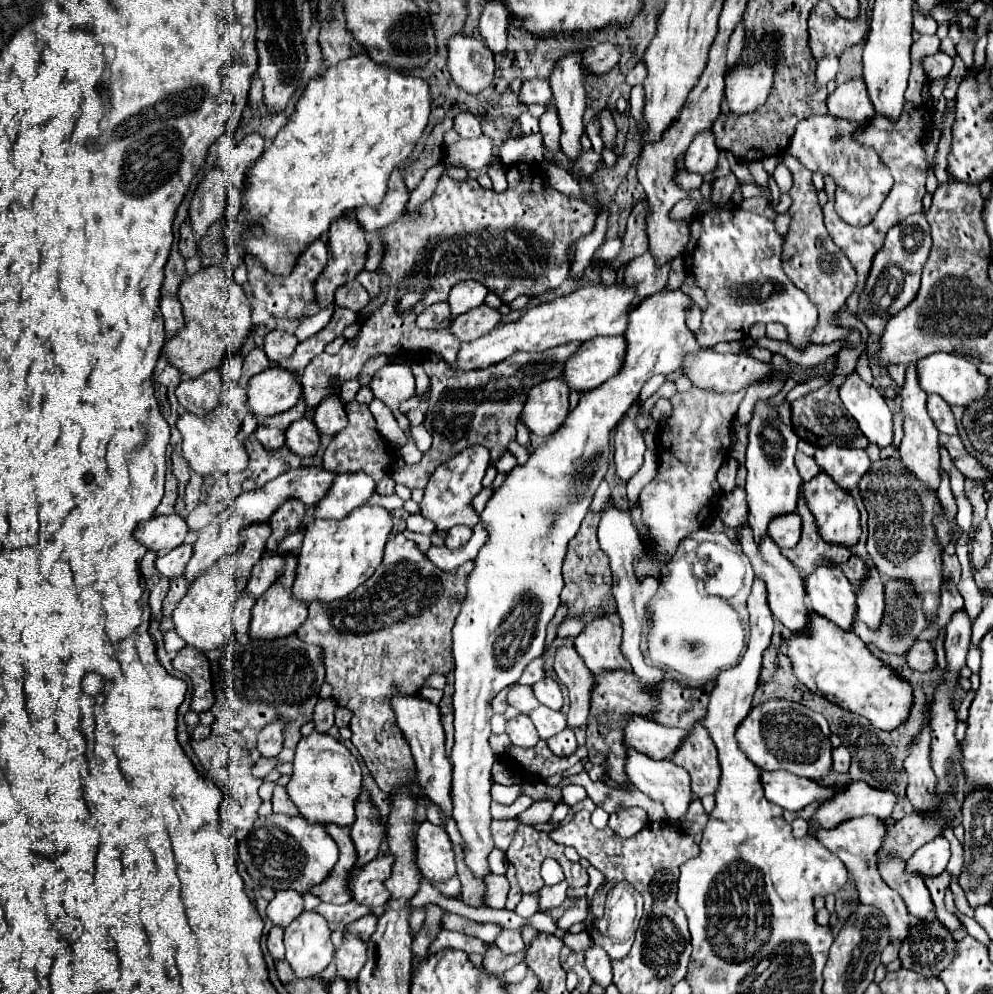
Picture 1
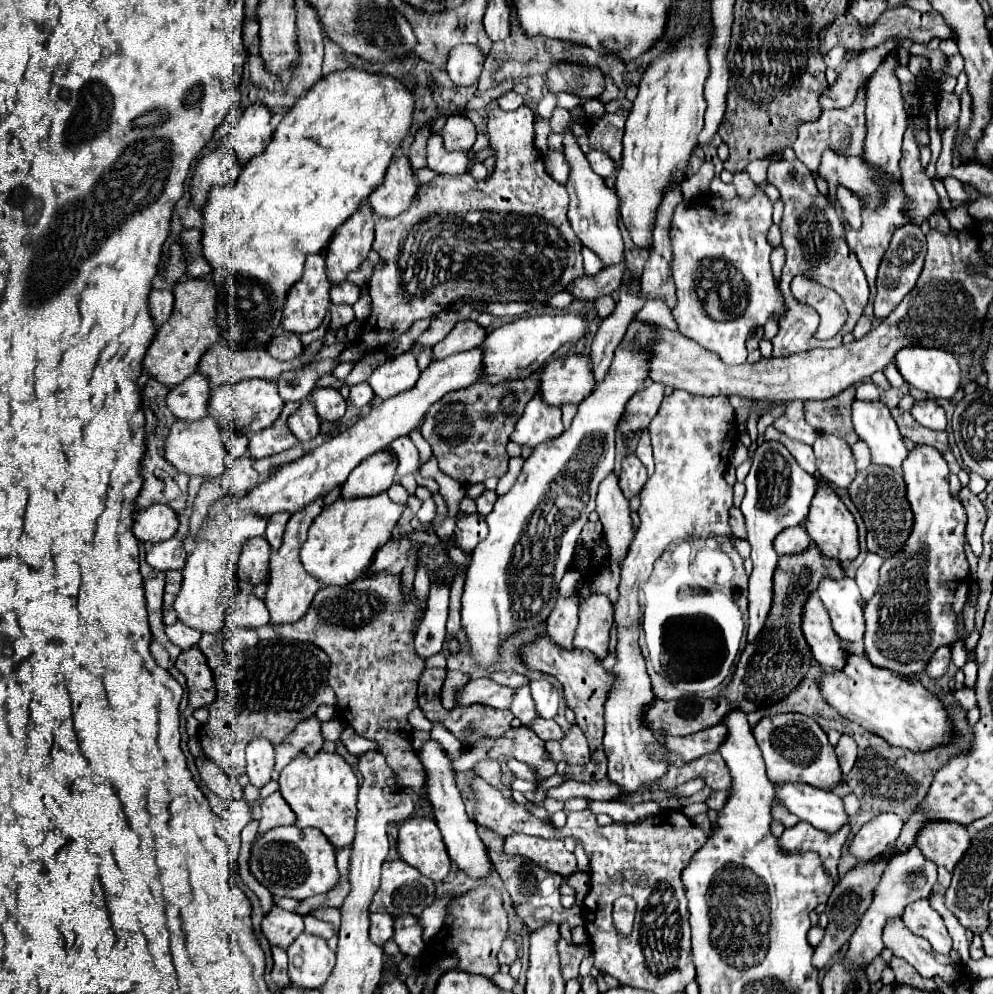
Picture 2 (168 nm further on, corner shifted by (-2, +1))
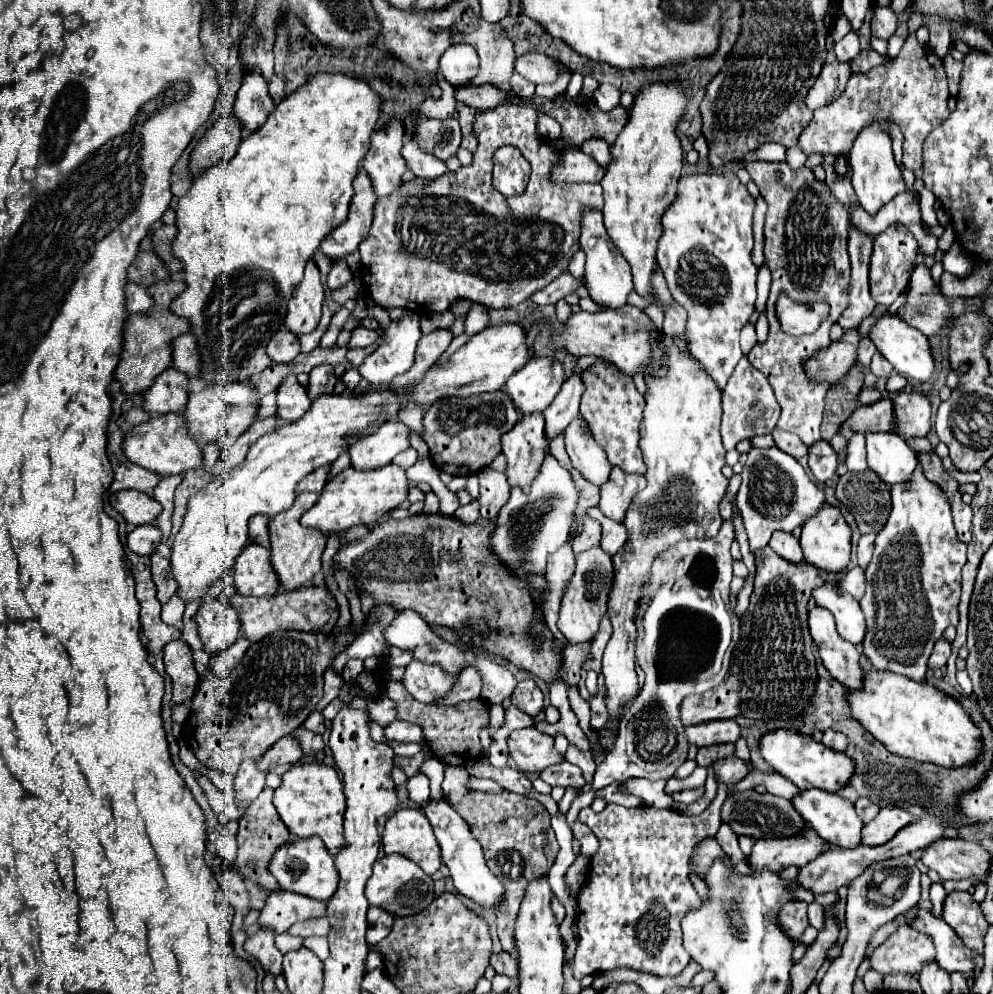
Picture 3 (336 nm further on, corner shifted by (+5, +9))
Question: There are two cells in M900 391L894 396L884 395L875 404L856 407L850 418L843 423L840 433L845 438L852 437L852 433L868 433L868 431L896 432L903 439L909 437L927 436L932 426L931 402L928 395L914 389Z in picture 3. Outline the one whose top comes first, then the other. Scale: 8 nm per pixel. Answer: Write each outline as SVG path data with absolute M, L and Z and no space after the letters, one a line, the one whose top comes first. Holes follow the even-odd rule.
M914 389L892 396L897 435L903 439L927 436L932 426L931 402L928 395Z
M884 395L875 404L856 407L850 418L843 423L840 433L845 438L852 437L852 433L868 433L880 431L894 433L896 416L892 396Z

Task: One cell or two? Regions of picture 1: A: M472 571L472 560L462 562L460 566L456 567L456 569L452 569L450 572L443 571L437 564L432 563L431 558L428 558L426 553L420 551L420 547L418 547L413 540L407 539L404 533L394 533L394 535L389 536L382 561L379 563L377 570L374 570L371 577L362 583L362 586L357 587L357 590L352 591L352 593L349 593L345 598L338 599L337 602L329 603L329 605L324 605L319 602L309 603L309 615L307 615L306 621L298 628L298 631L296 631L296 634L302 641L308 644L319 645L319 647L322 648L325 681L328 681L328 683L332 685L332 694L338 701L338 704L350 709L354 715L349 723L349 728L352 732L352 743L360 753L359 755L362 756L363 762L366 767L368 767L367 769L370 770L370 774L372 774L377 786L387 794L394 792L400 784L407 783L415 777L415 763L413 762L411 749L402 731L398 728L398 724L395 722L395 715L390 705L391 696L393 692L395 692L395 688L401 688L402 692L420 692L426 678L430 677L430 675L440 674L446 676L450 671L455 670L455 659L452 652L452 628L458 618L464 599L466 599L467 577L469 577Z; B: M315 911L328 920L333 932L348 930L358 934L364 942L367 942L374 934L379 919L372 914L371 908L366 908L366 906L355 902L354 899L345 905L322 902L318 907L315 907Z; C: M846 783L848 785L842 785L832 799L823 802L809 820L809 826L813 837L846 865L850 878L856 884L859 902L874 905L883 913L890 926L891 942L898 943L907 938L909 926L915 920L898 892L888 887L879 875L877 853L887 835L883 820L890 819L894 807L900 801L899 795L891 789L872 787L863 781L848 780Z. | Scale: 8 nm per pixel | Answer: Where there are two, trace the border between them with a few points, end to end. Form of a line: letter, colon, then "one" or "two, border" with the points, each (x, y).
A: one
B: two, border (371, 912), (350, 922), (345, 927), (346, 929)
C: two, border (882, 820), (873, 815), (855, 816), (847, 818), (832, 827), (816, 825), (812, 829)

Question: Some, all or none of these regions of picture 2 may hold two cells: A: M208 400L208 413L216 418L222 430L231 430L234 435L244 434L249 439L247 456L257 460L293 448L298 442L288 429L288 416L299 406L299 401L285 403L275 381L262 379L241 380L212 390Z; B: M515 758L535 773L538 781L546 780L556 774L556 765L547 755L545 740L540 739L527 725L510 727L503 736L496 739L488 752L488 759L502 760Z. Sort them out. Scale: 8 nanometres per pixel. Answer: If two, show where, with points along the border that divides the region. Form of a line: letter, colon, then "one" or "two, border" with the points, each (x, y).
A: two, border (284, 402), (275, 420), (266, 428), (254, 432), (248, 438)
B: one

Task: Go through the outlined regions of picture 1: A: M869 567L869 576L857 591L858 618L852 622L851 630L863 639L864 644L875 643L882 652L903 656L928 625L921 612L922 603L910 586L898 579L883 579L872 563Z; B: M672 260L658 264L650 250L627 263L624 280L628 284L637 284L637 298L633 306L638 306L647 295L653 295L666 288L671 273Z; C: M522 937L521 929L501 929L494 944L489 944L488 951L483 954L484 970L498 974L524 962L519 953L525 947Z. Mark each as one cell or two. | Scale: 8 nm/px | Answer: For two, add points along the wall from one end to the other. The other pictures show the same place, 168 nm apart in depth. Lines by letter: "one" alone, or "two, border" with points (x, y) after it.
A: two, border (884, 579), (885, 607), (880, 628), (872, 630), (857, 618)
B: one
C: two, border (494, 944), (506, 955), (518, 952)

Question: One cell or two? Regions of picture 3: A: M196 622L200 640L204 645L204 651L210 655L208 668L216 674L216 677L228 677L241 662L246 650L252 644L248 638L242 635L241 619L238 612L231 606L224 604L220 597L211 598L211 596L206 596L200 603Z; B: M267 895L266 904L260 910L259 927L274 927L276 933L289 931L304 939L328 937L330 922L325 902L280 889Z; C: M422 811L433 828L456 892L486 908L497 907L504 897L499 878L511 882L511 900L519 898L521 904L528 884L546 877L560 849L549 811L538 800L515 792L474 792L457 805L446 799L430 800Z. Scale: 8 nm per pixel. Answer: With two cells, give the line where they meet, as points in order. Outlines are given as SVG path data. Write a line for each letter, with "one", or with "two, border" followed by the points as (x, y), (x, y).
A: two, border (242, 635), (232, 644), (210, 655)
B: two, border (325, 915), (298, 920), (288, 930)
C: two, border (453, 805), (452, 807), (468, 824), (470, 832), (480, 843), (485, 864), (498, 878)

